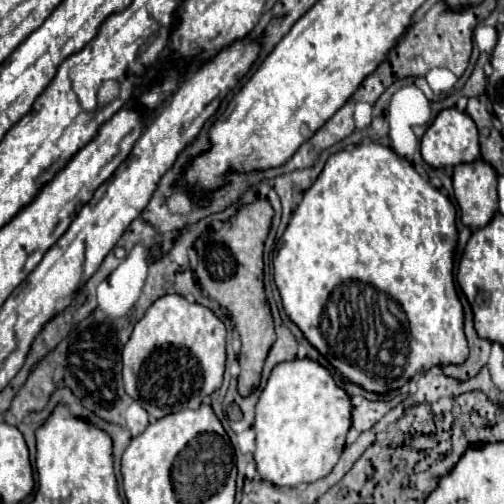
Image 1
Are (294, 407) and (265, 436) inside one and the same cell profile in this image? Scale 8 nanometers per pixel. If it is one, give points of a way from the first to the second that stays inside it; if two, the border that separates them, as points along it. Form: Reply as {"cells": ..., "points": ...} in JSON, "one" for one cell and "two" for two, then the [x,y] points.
{"cells":"one","points":[[278,419]]}

